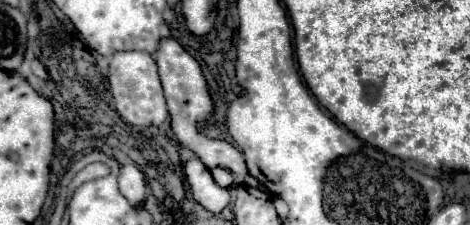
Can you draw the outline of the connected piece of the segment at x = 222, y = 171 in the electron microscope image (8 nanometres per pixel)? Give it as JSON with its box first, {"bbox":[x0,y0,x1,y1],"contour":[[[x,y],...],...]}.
{"bbox":[211,167,234,188],"contour":[[[215,167],[211,170],[211,174],[216,183],[220,184],[220,186],[224,186],[224,188],[228,188],[228,186],[234,184],[234,182],[232,182],[232,172],[228,169]]]}

